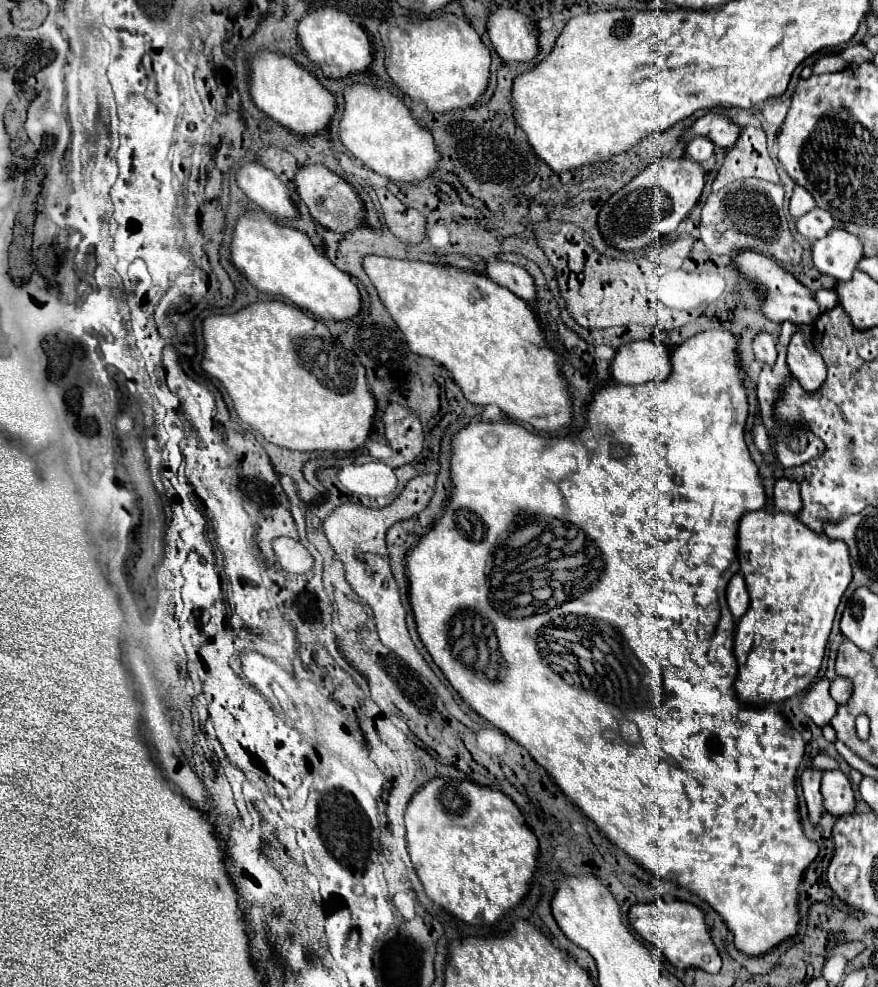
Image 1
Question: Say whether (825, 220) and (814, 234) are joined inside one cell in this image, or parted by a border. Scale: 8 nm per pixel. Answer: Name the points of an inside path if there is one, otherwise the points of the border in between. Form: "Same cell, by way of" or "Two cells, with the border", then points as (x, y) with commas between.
Same cell, by way of (824, 226)

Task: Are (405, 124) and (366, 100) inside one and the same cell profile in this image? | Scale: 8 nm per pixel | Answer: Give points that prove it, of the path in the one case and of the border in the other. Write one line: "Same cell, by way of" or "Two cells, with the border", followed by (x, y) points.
Same cell, by way of (385, 115)

